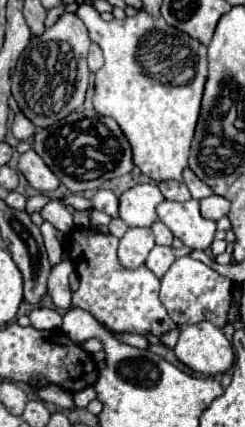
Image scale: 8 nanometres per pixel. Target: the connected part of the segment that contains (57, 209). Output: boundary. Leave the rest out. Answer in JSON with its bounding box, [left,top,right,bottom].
[42,200,72,232]

